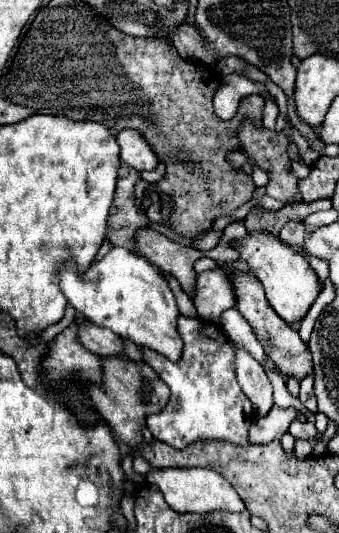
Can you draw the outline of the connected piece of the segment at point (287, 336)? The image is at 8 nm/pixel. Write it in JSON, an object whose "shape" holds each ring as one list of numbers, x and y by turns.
{"shape":[[234,270,232,272,232,282,234,282,234,290,238,292,236,294,236,308,238,312,248,320,248,324,252,326,258,342,264,346,264,352,266,356,274,362,274,366,284,374,284,376,294,376,298,382,302,382,306,376,312,374,312,354,308,350,308,344,300,338,298,330,290,328,274,310,272,306,268,304,266,296,264,296,264,288,262,284,250,276,250,274,244,274,244,272,238,272]]}

